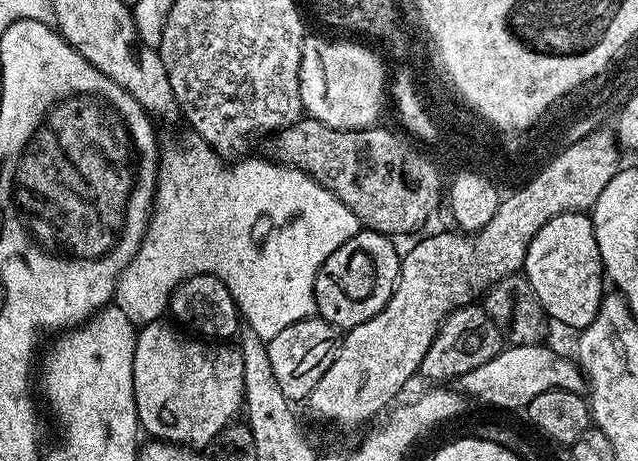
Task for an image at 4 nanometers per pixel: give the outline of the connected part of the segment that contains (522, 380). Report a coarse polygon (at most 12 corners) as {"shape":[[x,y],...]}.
{"shape":[[510,344],[459,379],[466,398],[524,410],[543,391],[581,393],[572,356]]}

